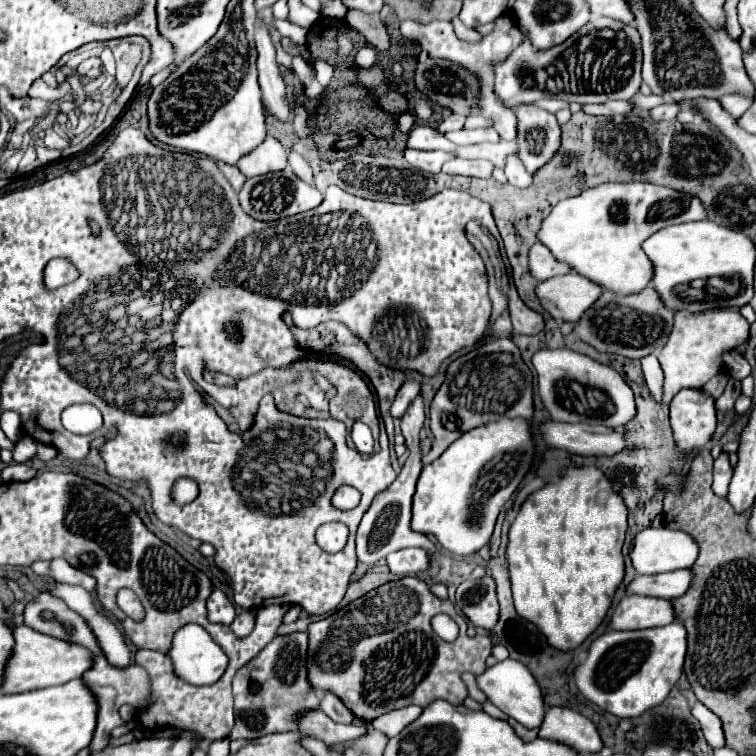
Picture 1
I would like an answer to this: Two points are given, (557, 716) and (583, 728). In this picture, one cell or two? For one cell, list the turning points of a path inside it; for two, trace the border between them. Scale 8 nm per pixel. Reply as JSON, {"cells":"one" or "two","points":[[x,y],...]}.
{"cells":"one","points":[[562,727]]}

